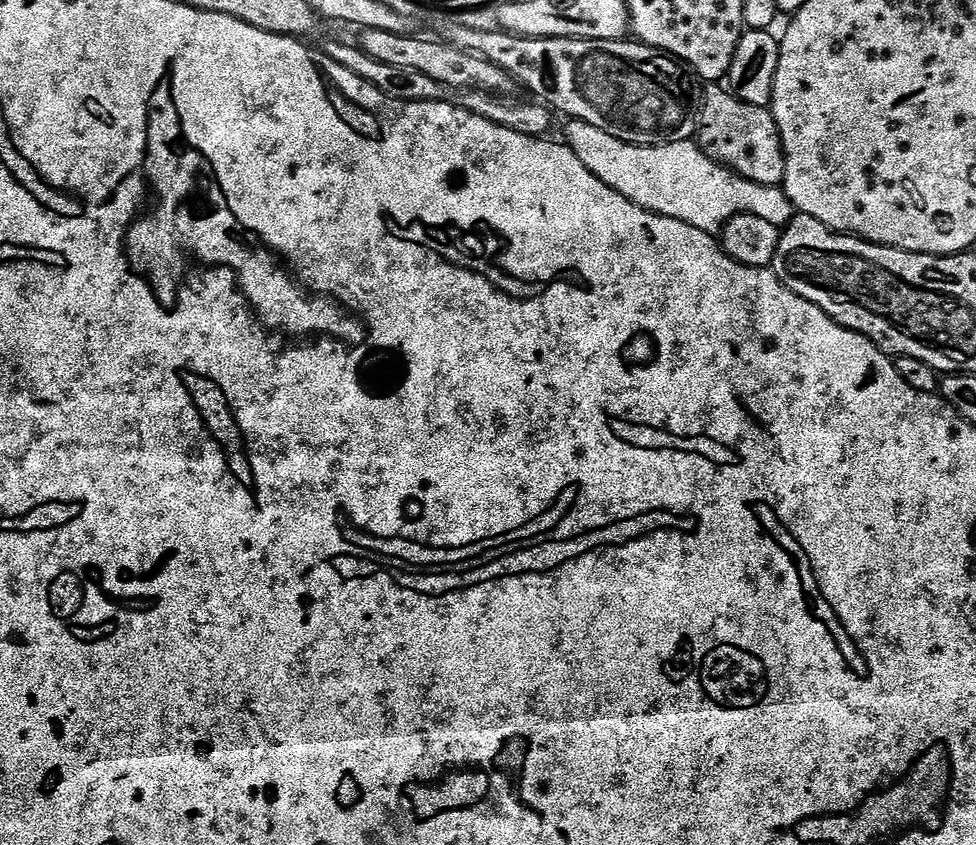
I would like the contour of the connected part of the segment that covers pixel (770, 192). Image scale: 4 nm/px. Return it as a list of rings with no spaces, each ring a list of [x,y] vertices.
[[[569,119],[568,125],[564,128],[563,139],[568,148],[578,154],[578,162],[590,170],[610,190],[618,190],[622,198],[642,206],[659,216],[666,218],[678,218],[678,222],[686,222],[686,226],[694,226],[703,232],[719,233],[730,218],[742,214],[754,214],[754,218],[762,218],[765,222],[771,222],[773,226],[783,229],[794,219],[794,209],[790,198],[785,194],[783,187],[774,184],[759,184],[742,178],[736,172],[711,160],[700,148],[699,143],[692,140],[683,140],[673,144],[627,144],[610,134],[606,130],[598,130],[598,126],[590,126],[590,122]]]

